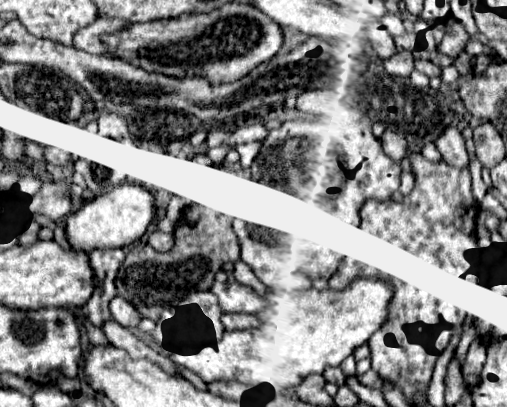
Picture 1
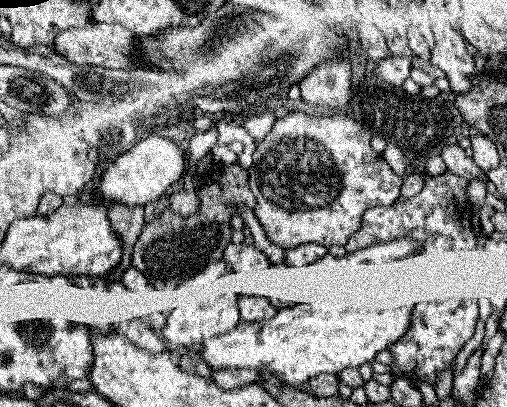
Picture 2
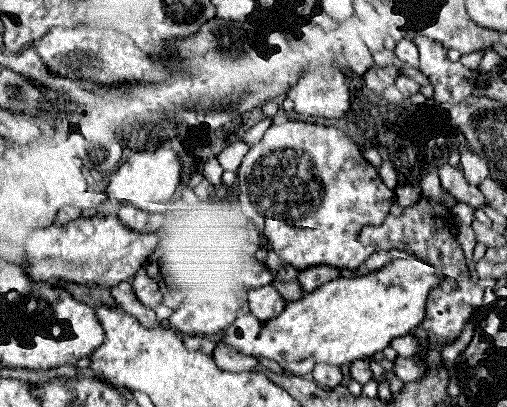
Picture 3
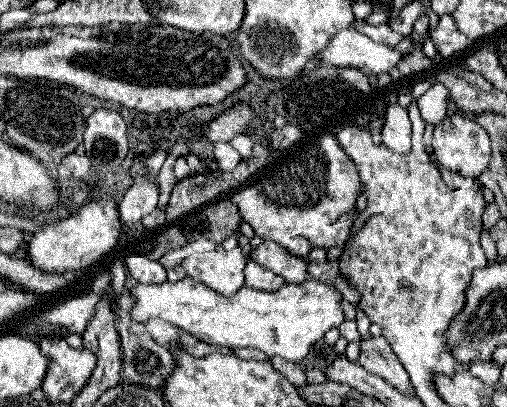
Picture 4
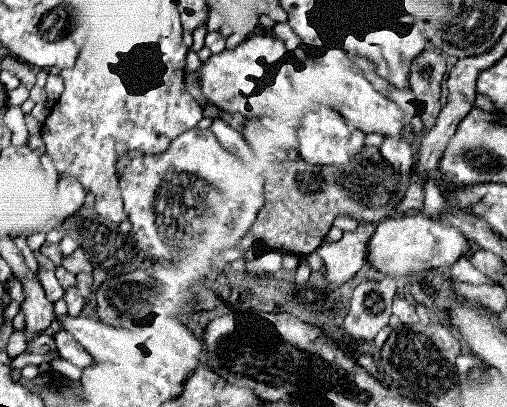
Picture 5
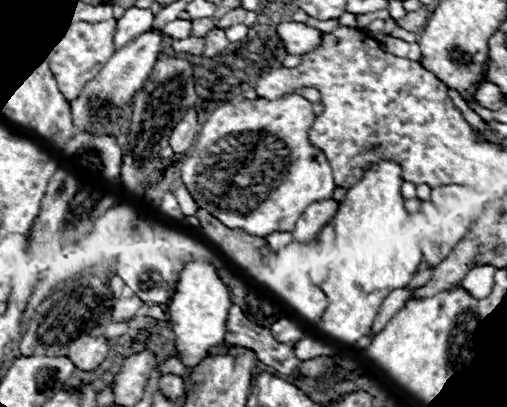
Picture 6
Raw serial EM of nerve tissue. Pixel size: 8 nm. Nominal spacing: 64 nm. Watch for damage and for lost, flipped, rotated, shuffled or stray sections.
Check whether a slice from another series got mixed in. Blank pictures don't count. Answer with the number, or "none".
none

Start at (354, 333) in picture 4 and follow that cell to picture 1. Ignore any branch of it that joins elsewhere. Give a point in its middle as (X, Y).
(336, 376)

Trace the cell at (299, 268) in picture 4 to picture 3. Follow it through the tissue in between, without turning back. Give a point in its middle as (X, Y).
(249, 272)

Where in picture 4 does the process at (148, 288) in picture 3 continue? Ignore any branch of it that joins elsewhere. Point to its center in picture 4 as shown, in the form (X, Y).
(144, 271)

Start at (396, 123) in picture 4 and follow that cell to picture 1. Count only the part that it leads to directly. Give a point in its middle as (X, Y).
(453, 147)

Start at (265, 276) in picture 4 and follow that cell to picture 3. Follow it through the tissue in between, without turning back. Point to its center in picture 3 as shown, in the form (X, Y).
(266, 303)

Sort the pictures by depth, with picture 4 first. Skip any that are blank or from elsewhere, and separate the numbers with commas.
4, 5, 6, 1, 2, 3

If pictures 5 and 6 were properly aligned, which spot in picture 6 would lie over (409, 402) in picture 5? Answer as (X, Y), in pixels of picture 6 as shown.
(40, 294)

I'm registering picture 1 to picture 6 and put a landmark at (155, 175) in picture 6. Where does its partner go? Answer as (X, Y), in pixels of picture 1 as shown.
(265, 102)

